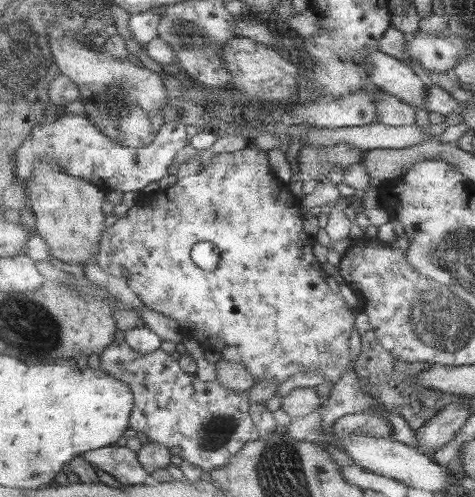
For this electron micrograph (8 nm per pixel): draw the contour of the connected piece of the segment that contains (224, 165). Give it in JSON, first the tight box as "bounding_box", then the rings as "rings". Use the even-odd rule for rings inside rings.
{"bounding_box":[97,147,358,385],"rings":[[[248,147],[236,152],[221,153],[210,166],[204,166],[204,169],[195,176],[185,174],[175,183],[174,187],[160,191],[160,195],[154,201],[152,200],[152,205],[135,205],[129,210],[126,217],[120,218],[113,226],[104,231],[97,260],[99,265],[112,275],[126,277],[129,287],[148,308],[174,318],[182,329],[186,329],[202,347],[215,349],[222,354],[224,360],[238,361],[250,366],[251,373],[257,378],[257,381],[270,380],[280,385],[302,371],[322,371],[327,376],[329,384],[338,383],[346,375],[346,367],[351,367],[352,364],[350,337],[352,337],[354,325],[358,325],[358,317],[356,314],[352,314],[352,308],[348,306],[342,294],[338,295],[332,291],[324,271],[314,269],[310,265],[310,259],[314,257],[314,243],[316,242],[312,234],[306,233],[304,215],[302,215],[302,209],[296,205],[294,187],[290,187],[289,183],[283,183],[282,177],[272,171],[266,150],[258,151]],[[203,241],[212,241],[221,247],[222,262],[216,271],[206,271],[194,261],[194,246]]]}

